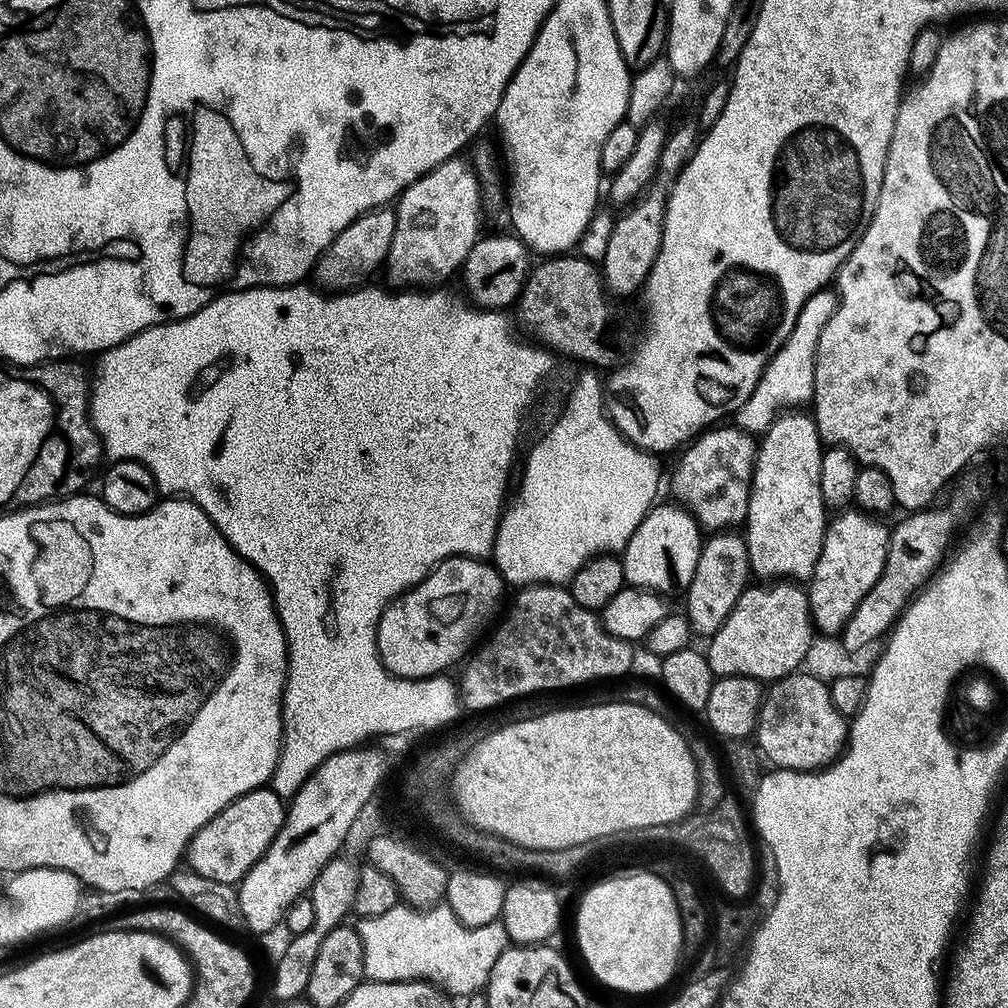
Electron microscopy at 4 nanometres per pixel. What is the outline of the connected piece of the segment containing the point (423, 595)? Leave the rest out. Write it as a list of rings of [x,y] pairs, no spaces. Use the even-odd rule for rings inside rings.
[[[450,556],[428,573],[422,583],[401,593],[384,608],[376,627],[376,649],[383,666],[392,676],[419,680],[441,675],[471,649],[473,640],[493,616],[506,590],[500,571],[479,557]]]

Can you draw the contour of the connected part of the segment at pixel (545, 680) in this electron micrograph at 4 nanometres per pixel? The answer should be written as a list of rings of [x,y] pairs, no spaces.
[[[530,584],[527,587],[521,587],[515,594],[517,596],[513,598],[508,613],[501,618],[500,625],[492,632],[492,637],[480,649],[477,650],[476,648],[467,657],[466,663],[468,662],[468,665],[465,666],[460,680],[458,679],[458,699],[465,709],[473,708],[474,711],[480,712],[483,708],[496,708],[499,704],[506,703],[507,700],[516,700],[519,696],[528,696],[531,692],[552,692],[555,688],[572,688],[575,684],[588,684],[591,680],[596,680],[595,682],[616,682],[627,677],[624,675],[631,670],[632,663],[636,660],[635,654],[632,653],[633,645],[627,640],[610,635],[604,629],[601,617],[591,608],[578,606],[578,602],[574,602],[571,591],[567,587],[559,584]]]

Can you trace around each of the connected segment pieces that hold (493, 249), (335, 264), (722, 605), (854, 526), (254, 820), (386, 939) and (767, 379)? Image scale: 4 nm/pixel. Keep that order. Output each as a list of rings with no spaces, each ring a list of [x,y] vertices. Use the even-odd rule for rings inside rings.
[[[481,235],[470,250],[470,254],[466,254],[462,277],[464,276],[464,284],[468,287],[467,299],[475,307],[485,310],[507,309],[519,301],[520,293],[524,290],[528,274],[534,267],[534,256],[530,249],[520,241],[519,236],[507,235]]]
[[[385,206],[376,208],[359,216],[334,242],[325,250],[317,260],[314,269],[315,283],[329,293],[346,292],[363,285],[364,280],[376,267],[383,265],[388,258],[390,238],[394,238],[394,222],[396,221],[395,207]]]
[[[725,530],[713,533],[703,543],[700,549],[698,564],[694,570],[694,578],[690,586],[685,589],[686,609],[684,614],[688,617],[688,624],[695,635],[710,638],[721,628],[730,611],[734,608],[737,598],[743,595],[744,589],[749,585],[748,576],[751,575],[748,558],[748,544],[743,535]]]
[[[844,510],[837,516],[840,517],[824,529],[822,554],[818,554],[818,562],[806,588],[815,631],[831,637],[843,631],[862,598],[878,582],[886,566],[890,533],[889,525],[879,524],[876,521],[879,519],[867,512]]]
[[[271,787],[255,788],[245,796],[237,796],[213,820],[206,822],[206,826],[192,835],[186,849],[187,867],[202,878],[239,885],[274,842],[278,830],[284,824],[285,815],[285,801]]]
[[[399,902],[384,914],[357,919],[354,927],[362,940],[364,975],[369,981],[377,984],[393,984],[403,980],[423,980],[435,984],[452,998],[457,998],[456,996],[467,998],[479,993],[488,983],[490,970],[494,970],[494,962],[498,962],[498,958],[510,944],[508,931],[504,929],[499,919],[471,928],[463,925],[444,902],[425,909]]]
[[[821,290],[802,306],[790,338],[786,338],[784,345],[768,361],[758,386],[754,386],[754,394],[750,394],[748,401],[734,413],[735,423],[744,431],[763,434],[785,410],[807,405],[811,401],[818,338],[822,334],[822,326],[826,326],[834,314],[837,299],[835,291]]]

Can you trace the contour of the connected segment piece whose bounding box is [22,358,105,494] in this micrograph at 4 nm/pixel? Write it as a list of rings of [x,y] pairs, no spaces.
[[[72,358],[49,360],[42,364],[34,364],[23,369],[23,376],[34,382],[39,388],[45,388],[56,404],[56,423],[59,435],[70,446],[70,462],[64,475],[63,491],[68,494],[80,494],[92,480],[92,475],[101,467],[100,460],[105,459],[104,445],[94,430],[92,418],[88,414],[88,397],[90,395],[90,372],[84,369],[83,363]]]

